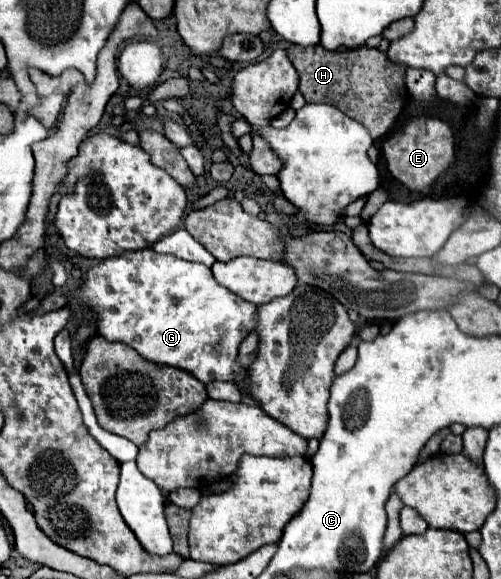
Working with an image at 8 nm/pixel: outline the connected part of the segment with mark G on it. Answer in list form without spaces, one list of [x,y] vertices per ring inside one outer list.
[[[152,248],[126,252],[118,258],[108,258],[102,264],[94,266],[82,286],[76,290],[76,296],[84,300],[98,318],[98,334],[112,342],[124,342],[132,346],[144,360],[154,364],[166,364],[182,368],[196,376],[202,384],[222,380],[238,382],[242,392],[246,390],[248,370],[240,368],[236,362],[238,346],[256,326],[256,308],[254,304],[242,300],[234,292],[220,286],[212,270],[204,264],[186,262],[176,256],[158,254]]]

